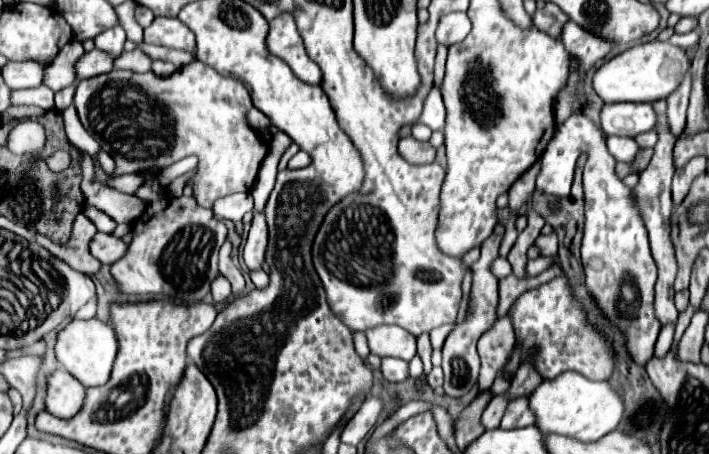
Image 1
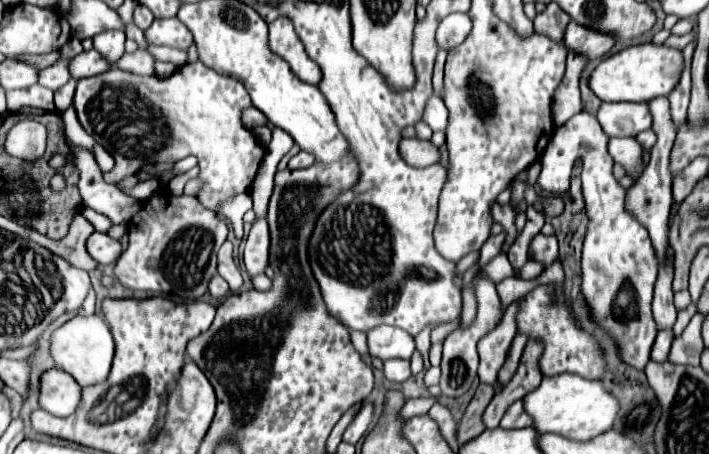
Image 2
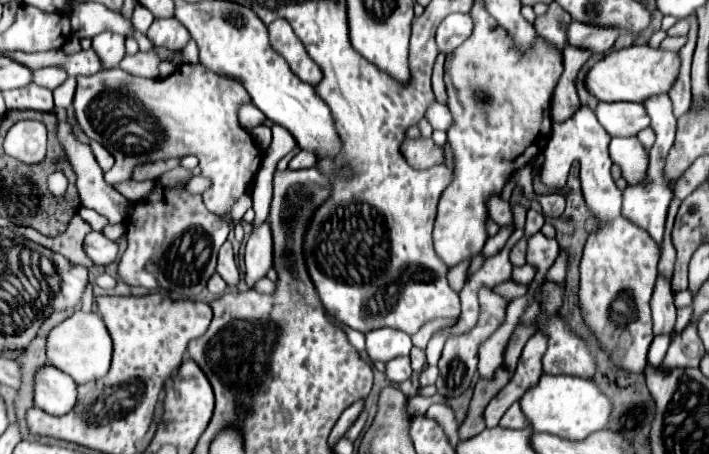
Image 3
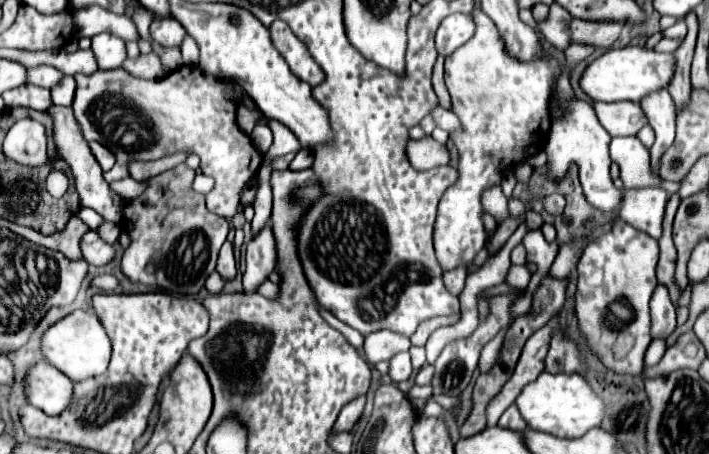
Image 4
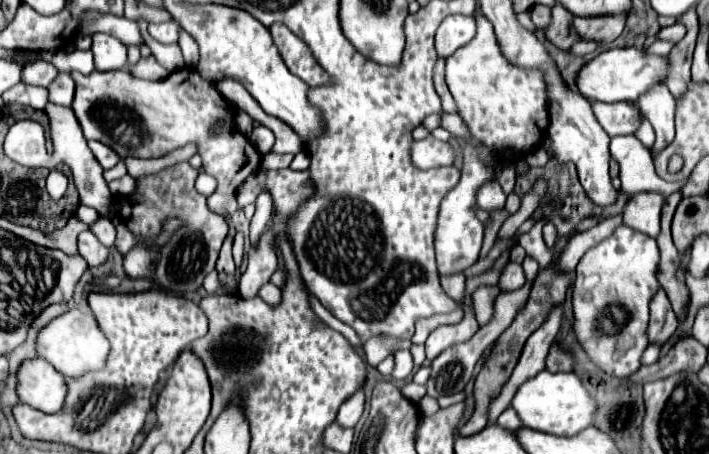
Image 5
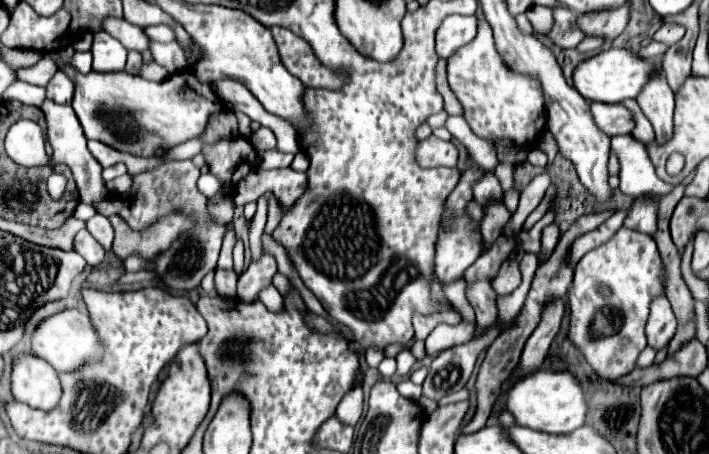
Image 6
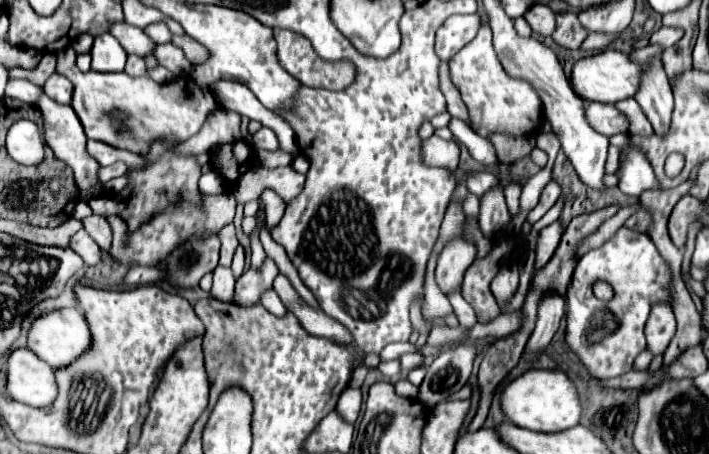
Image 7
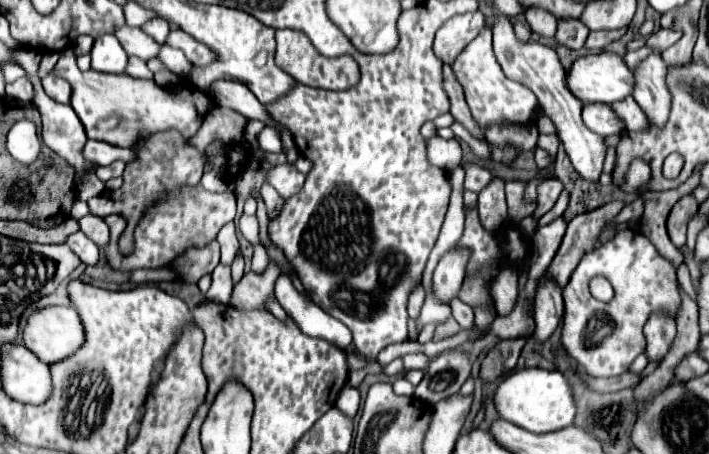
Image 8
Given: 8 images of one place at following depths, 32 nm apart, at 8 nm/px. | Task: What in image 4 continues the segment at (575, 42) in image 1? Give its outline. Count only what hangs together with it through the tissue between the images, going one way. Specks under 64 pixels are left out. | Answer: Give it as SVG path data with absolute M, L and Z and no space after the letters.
M572 20L572 42L594 44L596 48L610 48L620 36L624 24L598 24L590 20Z

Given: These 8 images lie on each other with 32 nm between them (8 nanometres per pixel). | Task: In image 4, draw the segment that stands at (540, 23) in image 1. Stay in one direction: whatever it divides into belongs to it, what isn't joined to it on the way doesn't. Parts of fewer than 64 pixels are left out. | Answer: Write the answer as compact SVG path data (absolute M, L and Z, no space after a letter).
M552 4L550 6L550 16L546 22L538 24L538 30L544 34L544 38L554 44L558 50L566 50L570 46L570 22L572 16L570 12L566 12L560 4Z

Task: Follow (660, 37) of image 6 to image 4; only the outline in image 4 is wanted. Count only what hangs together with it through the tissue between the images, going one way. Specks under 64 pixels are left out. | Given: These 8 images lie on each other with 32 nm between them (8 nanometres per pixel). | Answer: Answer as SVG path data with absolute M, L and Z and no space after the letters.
M678 20L672 28L662 32L664 38L674 38L674 40L682 40L682 36L686 36L686 24L682 24L682 20Z

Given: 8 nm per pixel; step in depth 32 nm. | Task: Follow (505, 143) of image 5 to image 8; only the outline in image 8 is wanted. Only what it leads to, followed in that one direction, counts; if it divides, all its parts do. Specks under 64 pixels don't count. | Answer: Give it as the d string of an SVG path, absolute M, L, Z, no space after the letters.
M486 26L462 50L462 54L456 58L452 70L454 70L456 78L460 80L460 84L464 86L464 94L466 94L466 102L470 106L472 118L482 126L482 130L486 130L486 126L490 122L504 122L504 124L520 124L522 126L522 124L530 124L536 118L538 100L536 100L534 92L514 80L508 80L502 74L500 64L496 64L496 56L492 50L490 26Z

